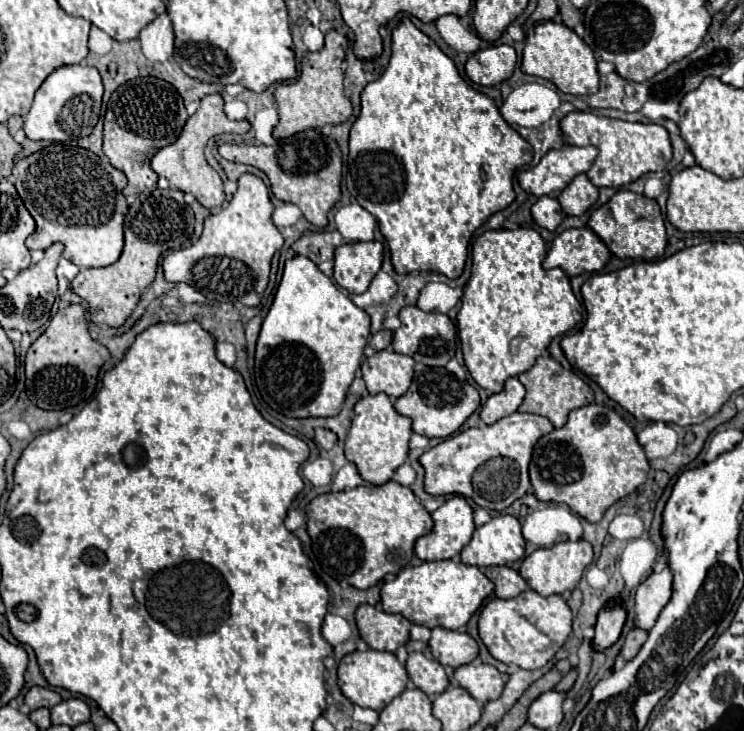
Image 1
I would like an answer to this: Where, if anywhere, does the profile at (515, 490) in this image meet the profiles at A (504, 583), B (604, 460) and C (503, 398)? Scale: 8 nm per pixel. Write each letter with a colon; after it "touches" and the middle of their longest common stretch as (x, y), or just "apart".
A: apart
B: touches (531, 456)
C: touches (499, 419)

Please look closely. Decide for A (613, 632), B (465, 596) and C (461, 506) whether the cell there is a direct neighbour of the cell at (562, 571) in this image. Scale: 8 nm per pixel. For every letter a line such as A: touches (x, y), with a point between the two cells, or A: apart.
A: apart
B: apart
C: apart

